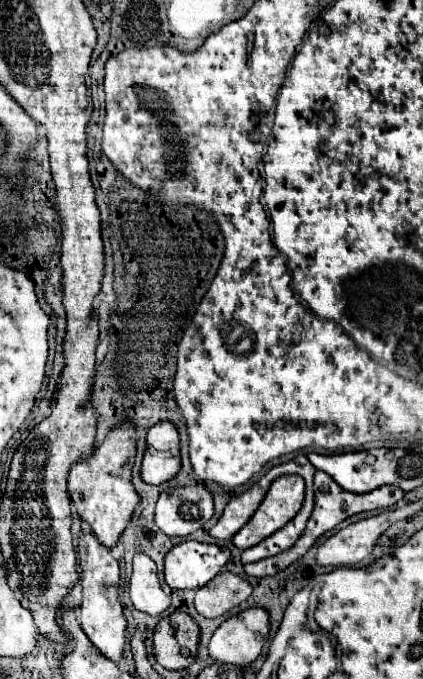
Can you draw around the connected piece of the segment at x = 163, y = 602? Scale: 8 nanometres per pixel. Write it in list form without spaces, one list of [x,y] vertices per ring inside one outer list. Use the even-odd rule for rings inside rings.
[[[135,554],[133,558],[129,594],[133,606],[151,616],[159,616],[171,606],[171,598],[161,590],[161,584],[157,580],[155,562],[145,554]]]

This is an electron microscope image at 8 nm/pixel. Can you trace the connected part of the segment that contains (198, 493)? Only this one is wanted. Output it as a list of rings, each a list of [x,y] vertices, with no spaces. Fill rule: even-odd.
[[[203,486],[167,488],[155,508],[155,524],[167,536],[189,536],[213,516],[213,498]]]

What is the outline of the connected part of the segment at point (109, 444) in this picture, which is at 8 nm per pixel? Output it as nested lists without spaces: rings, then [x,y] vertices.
[[[125,422],[113,428],[105,442],[95,448],[95,452],[77,462],[69,472],[69,496],[81,520],[85,520],[97,540],[105,548],[113,548],[119,542],[119,536],[127,528],[135,506],[139,504],[139,494],[131,484],[131,468],[135,458],[135,434],[133,428]]]

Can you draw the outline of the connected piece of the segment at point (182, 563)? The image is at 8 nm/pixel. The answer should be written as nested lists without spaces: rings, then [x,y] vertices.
[[[183,542],[165,556],[165,582],[173,590],[201,588],[215,578],[229,560],[229,550],[217,544]]]

